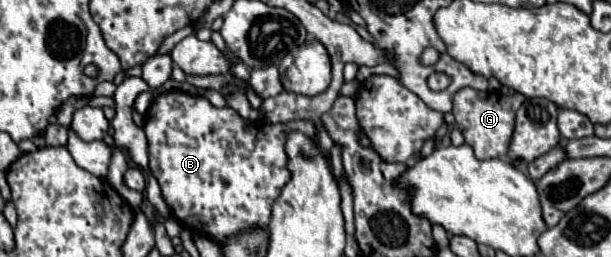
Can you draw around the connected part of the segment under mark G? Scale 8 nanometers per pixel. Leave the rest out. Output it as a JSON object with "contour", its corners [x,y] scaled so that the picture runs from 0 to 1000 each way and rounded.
{"contour":[[[756,342],[743,366],[743,420],[740,420],[740,444],[746,459],[746,490],[750,506],[759,521],[759,545],[763,560],[769,560],[776,576],[776,599],[786,615],[786,623],[795,623],[795,615],[825,615],[831,599],[831,576],[835,576],[835,553],[838,553],[838,514],[841,514],[841,451],[845,451],[845,428],[851,420],[851,405],[858,397],[858,374],[851,366],[841,366],[838,381],[835,374],[825,374],[818,358],[782,358],[782,350],[773,350],[773,342]]]}

